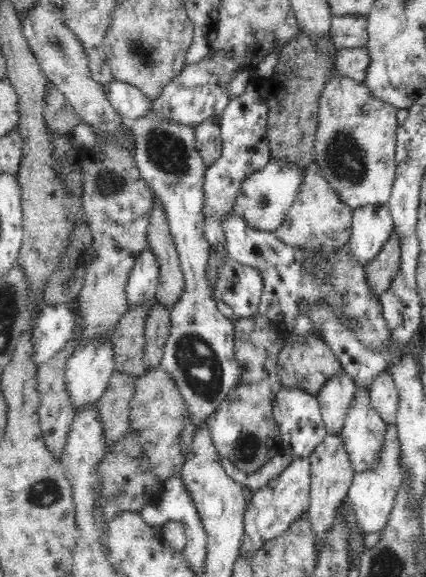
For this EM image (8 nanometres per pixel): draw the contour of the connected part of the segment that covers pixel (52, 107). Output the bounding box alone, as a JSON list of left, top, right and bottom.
[44,82,81,134]

